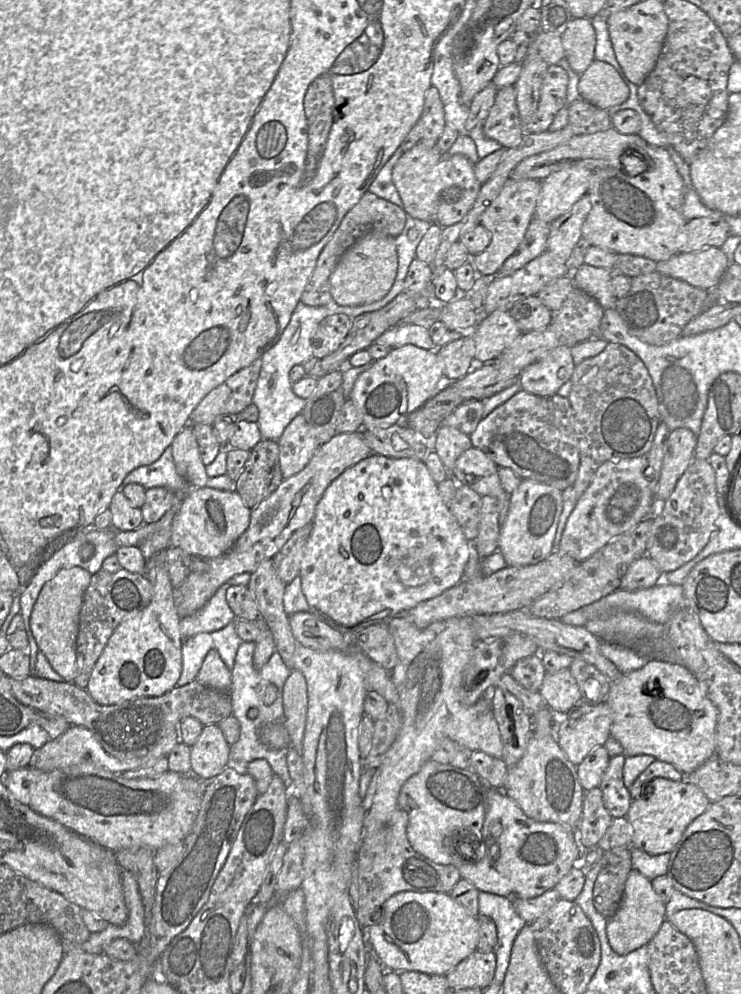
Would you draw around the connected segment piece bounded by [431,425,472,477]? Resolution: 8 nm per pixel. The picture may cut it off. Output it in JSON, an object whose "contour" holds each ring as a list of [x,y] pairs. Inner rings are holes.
{"contour":[[[441,425],[431,439],[431,449],[440,457],[450,477],[459,456],[471,447],[469,435],[451,426]]]}

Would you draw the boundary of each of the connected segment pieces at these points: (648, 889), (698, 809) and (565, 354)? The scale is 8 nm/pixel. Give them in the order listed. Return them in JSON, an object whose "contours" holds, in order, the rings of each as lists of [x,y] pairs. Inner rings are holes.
{"contours":[[[[632,869],[625,883],[621,905],[607,921],[606,933],[609,945],[616,954],[627,955],[647,945],[665,919],[665,903],[653,890],[651,881]]],[[[654,778],[644,783],[639,789],[637,800],[632,800],[625,816],[632,829],[630,847],[638,848],[649,855],[670,853],[687,826],[700,816],[710,803],[703,791],[686,779],[673,781]]],[[[560,345],[525,367],[518,377],[518,383],[522,390],[530,394],[553,396],[571,379],[574,368],[571,348]]]]}

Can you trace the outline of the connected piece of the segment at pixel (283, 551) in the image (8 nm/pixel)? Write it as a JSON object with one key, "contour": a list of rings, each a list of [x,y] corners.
{"contour":[[[312,524],[296,530],[283,547],[272,558],[275,570],[285,585],[300,573],[304,548],[312,532]]]}

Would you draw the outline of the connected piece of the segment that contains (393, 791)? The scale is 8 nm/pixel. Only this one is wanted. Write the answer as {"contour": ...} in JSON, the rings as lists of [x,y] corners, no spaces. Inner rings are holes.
{"contour":[[[403,614],[384,621],[394,638],[398,655],[390,673],[400,697],[403,723],[381,765],[375,769],[363,798],[363,837],[364,833],[385,829],[392,813],[399,807],[402,786],[431,759],[442,739],[448,738],[466,751],[502,758],[503,745],[490,702],[482,697],[474,705],[467,706],[461,704],[458,697],[463,672],[478,642],[473,619],[473,616],[452,617],[424,629],[417,628]]]}

